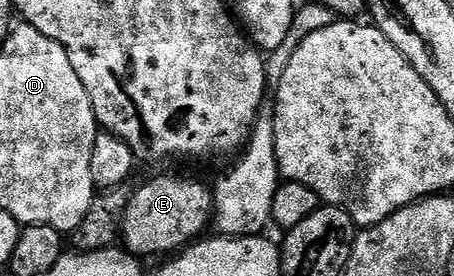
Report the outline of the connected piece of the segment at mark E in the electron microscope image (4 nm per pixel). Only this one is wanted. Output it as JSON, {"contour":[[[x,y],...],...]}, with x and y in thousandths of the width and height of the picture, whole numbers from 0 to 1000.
{"contour":[[[359,634],[352,649],[328,652],[317,678],[295,681],[280,764],[271,779],[267,880],[300,931],[392,917],[427,884],[449,848],[445,837],[456,819],[467,819],[471,775],[471,703],[463,674],[454,678],[430,649]]]}

